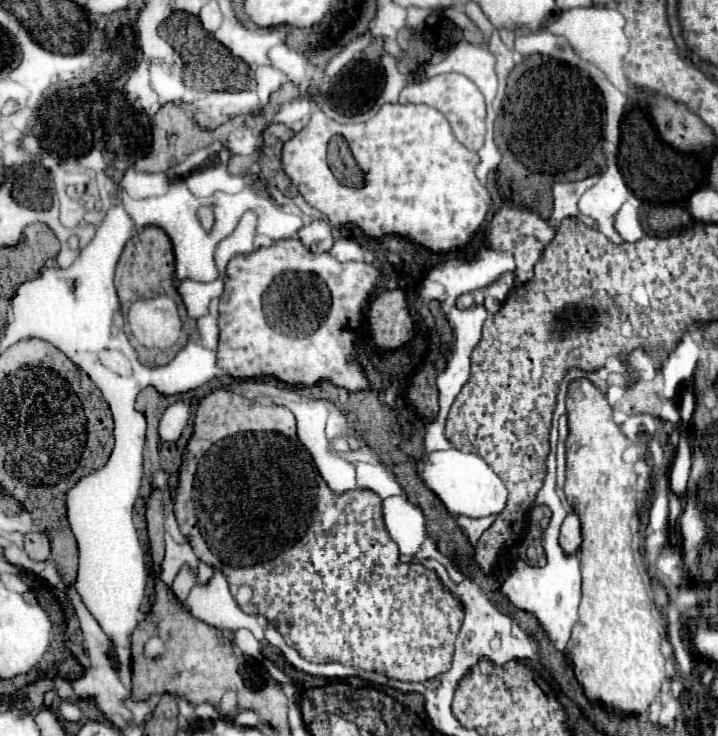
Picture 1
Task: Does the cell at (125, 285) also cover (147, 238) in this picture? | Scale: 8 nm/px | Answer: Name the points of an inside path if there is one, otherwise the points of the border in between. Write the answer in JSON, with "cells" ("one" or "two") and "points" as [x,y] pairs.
{"cells":"one","points":[[128,283]]}

